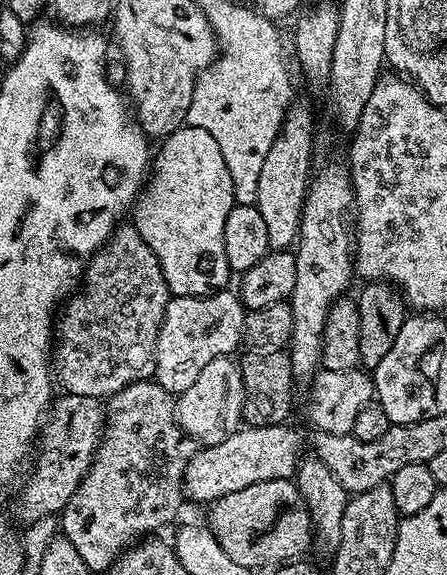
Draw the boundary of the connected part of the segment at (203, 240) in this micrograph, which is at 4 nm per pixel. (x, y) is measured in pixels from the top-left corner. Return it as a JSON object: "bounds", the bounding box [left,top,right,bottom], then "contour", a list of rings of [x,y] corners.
{"bounds":[133,126,235,296],"contour":[[[184,126],[178,128],[174,134],[166,137],[162,141],[163,144],[153,156],[153,163],[149,169],[149,175],[145,181],[145,187],[142,189],[141,195],[133,205],[133,223],[137,231],[141,234],[144,242],[153,250],[153,254],[157,254],[161,270],[165,274],[165,282],[172,296],[209,296],[213,292],[224,291],[228,287],[227,279],[233,276],[229,262],[225,258],[225,218],[229,218],[229,210],[235,208],[235,187],[233,186],[233,178],[229,178],[229,166],[225,166],[225,158],[221,155],[221,146],[217,142],[217,138],[213,138],[213,134],[209,134],[209,130],[201,130]]]}

